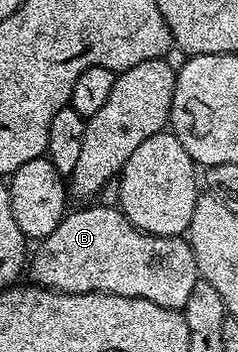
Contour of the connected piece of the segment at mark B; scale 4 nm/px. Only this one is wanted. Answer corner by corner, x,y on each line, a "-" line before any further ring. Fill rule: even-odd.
98,202
93,203
93,208
69,211
64,220
54,226
54,234
39,241
35,248
36,253
30,256
30,272
32,268
32,276
36,279
33,281
41,288
51,288
53,292
109,292
130,298
146,298
158,306
182,310
198,279
194,250
184,236
155,236
140,232
119,208
107,208

